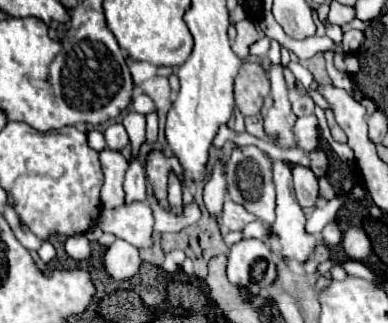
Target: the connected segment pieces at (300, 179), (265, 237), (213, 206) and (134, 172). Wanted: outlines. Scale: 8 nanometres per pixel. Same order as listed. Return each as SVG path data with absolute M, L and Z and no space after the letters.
M294 165L292 175L294 175L294 189L300 207L314 207L318 201L318 179L312 173L312 169Z
M258 221L250 223L250 225L244 229L244 235L246 235L246 237L254 237L254 239L262 239L262 241L270 241L268 227L264 227L264 225L258 223Z
M216 163L214 171L212 171L212 177L206 181L206 187L204 187L204 203L206 203L206 209L208 209L214 217L220 215L224 197L226 197L224 165L222 165L222 163Z
M140 159L130 161L130 167L126 171L124 191L126 191L126 203L146 201L146 175Z

